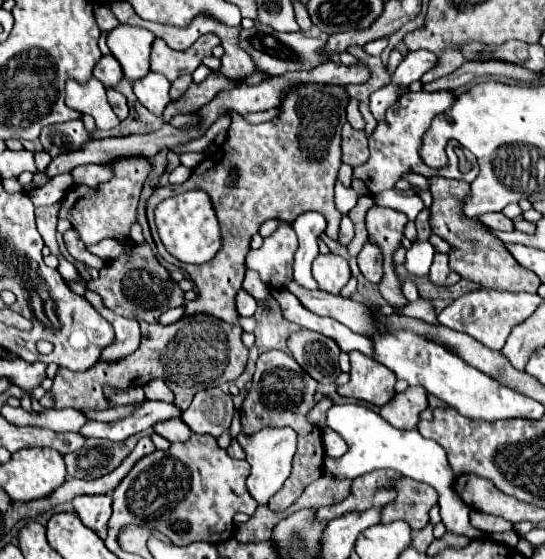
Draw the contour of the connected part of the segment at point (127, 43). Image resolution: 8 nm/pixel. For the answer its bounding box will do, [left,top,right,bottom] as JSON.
[108,25,154,81]

